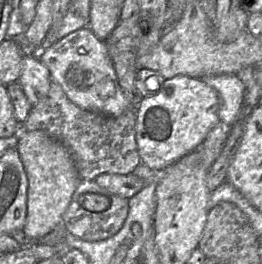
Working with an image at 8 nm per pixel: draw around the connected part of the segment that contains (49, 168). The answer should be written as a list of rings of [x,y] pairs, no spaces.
[[[23,130],[16,149],[28,179],[27,216],[23,232],[27,242],[37,242],[62,223],[62,216],[82,178],[67,147],[44,131]]]

